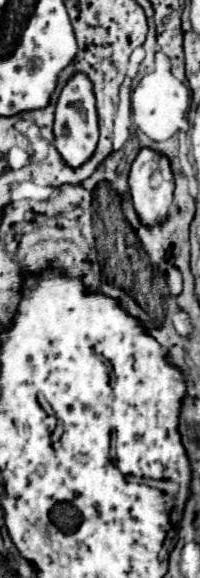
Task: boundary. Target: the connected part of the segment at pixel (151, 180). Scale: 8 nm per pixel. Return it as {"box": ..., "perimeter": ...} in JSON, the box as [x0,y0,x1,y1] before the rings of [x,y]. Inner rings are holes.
{"box":[128,149,174,227],"perimeter":[[[142,149],[132,163],[128,185],[130,185],[132,205],[136,209],[136,215],[140,217],[140,223],[148,227],[162,225],[168,219],[168,209],[172,205],[172,191],[174,191],[174,177],[172,177],[170,161],[152,149]]]}

